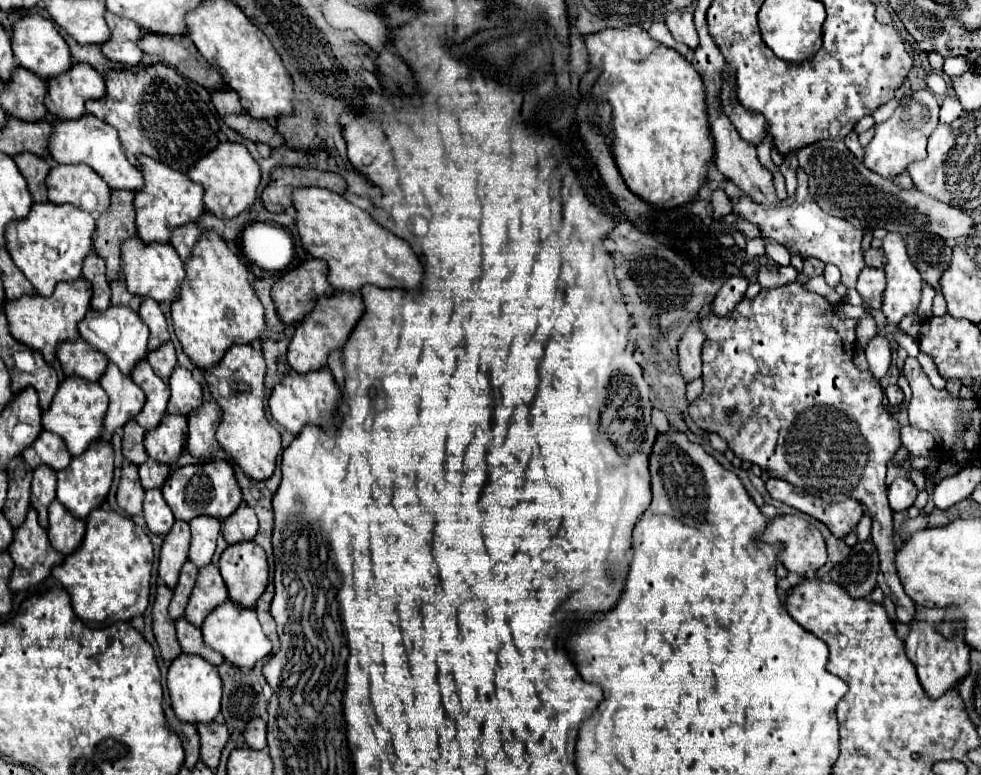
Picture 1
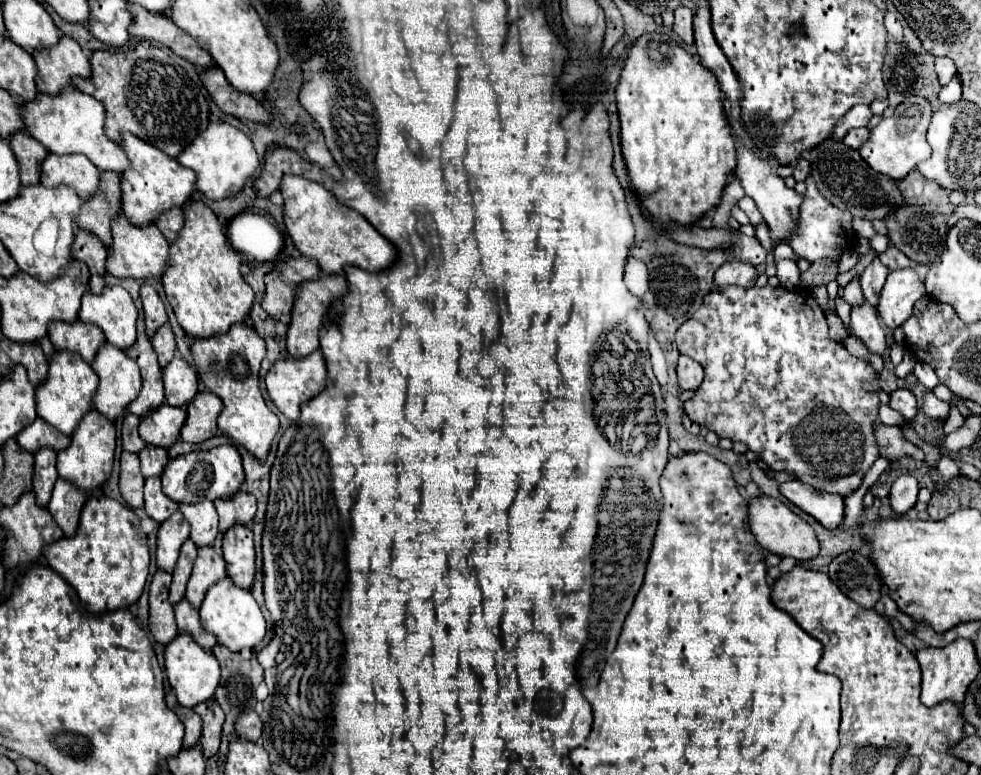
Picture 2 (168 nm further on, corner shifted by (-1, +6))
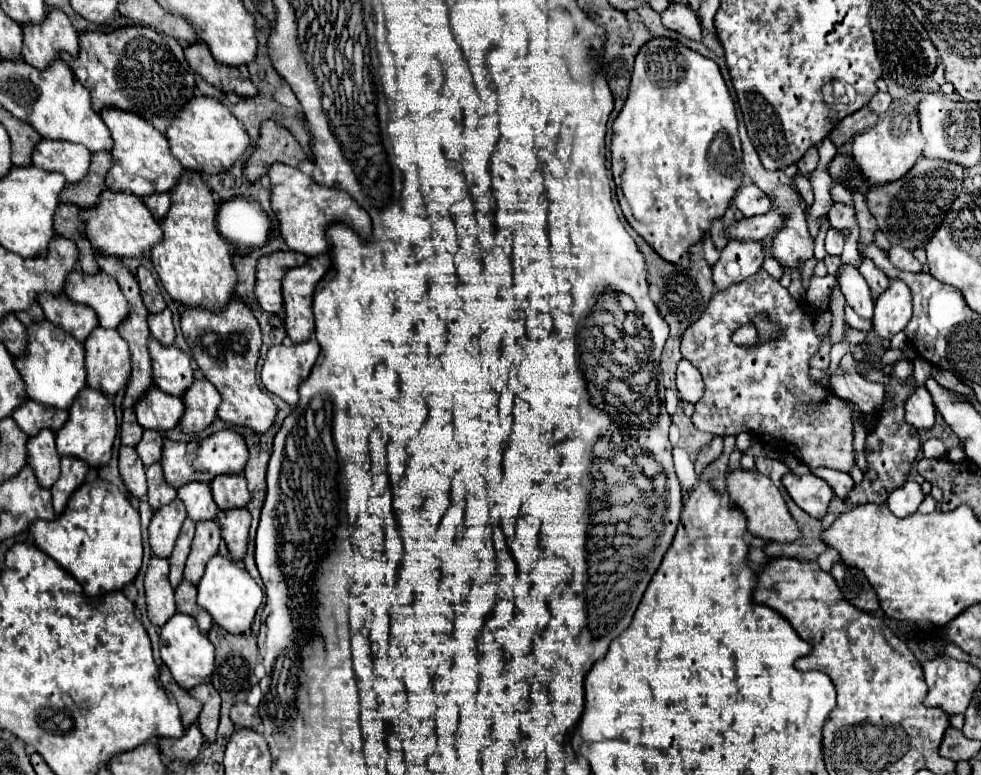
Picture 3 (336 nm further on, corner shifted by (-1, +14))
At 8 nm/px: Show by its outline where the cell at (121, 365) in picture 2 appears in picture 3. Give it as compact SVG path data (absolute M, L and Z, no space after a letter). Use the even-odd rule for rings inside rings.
M97 327L85 341L87 385L113 397L131 375L129 347L115 329Z

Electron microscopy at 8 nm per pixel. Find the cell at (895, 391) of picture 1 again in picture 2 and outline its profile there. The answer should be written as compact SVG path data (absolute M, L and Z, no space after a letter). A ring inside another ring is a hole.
M903 387L901 389L895 389L891 393L889 405L895 411L899 411L907 421L911 421L917 415L917 399L915 399L915 395L909 389L903 389Z

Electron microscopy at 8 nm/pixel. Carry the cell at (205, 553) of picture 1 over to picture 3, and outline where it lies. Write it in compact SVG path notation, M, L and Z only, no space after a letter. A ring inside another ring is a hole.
M187 483L185 487L179 487L179 499L185 503L187 513L193 521L215 519L219 511L207 483Z

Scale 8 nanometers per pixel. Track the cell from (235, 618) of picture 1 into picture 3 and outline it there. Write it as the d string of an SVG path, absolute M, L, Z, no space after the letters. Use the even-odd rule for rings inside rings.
M219 553L209 559L197 589L199 589L197 603L209 611L209 615L213 617L213 621L217 625L221 625L227 633L233 633L233 635L249 631L255 613L257 613L259 605L263 603L263 591L255 583L255 579L247 573L247 569Z

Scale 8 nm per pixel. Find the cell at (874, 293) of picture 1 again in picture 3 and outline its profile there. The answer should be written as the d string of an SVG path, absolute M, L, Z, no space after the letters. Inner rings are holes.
M863 259L859 271L861 271L861 275L867 279L873 299L877 299L877 297L889 287L889 279L887 279L887 275L885 275L881 269L877 269L875 263L873 263L871 259Z

